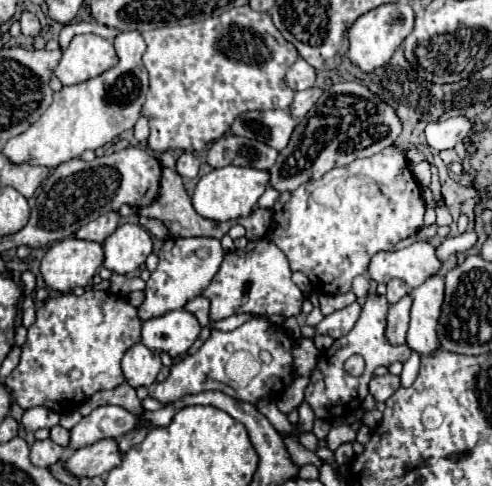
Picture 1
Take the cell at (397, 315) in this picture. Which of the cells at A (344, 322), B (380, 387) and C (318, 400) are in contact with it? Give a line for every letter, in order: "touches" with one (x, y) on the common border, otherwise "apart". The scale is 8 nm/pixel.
A: apart
B: apart
C: touches (385, 330)

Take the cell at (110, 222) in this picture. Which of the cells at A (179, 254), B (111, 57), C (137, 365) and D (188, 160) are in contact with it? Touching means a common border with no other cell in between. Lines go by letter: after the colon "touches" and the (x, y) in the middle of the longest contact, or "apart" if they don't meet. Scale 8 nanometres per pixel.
A: apart
B: apart
C: apart
D: apart

